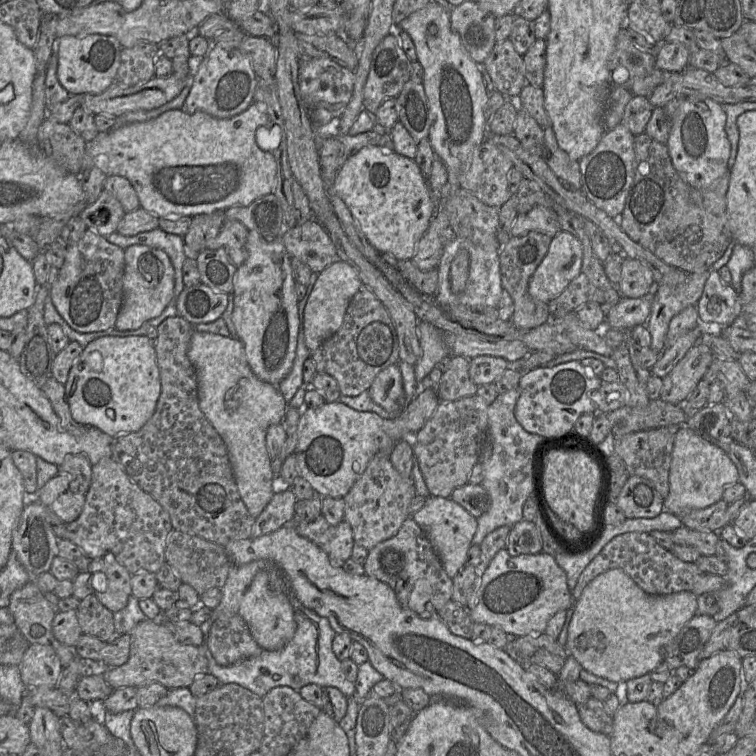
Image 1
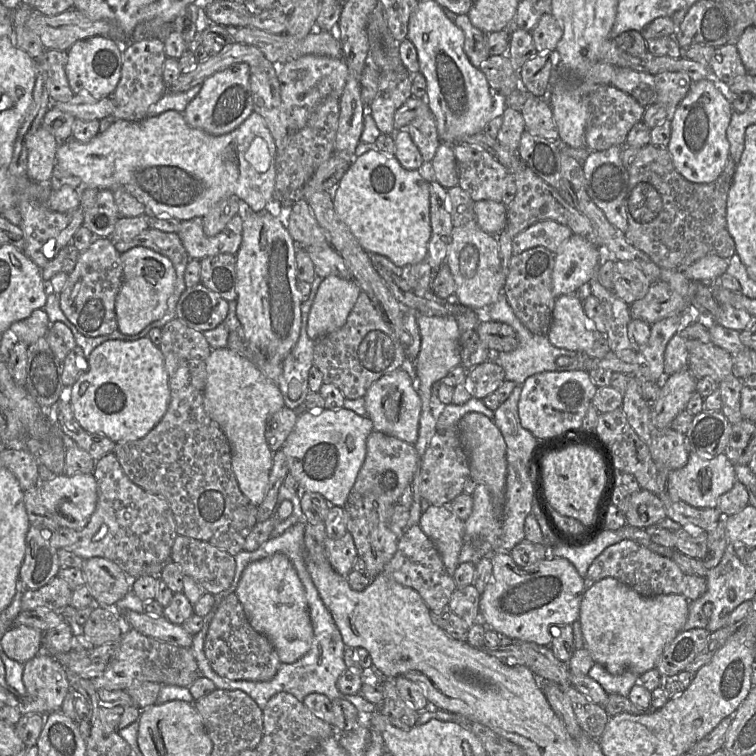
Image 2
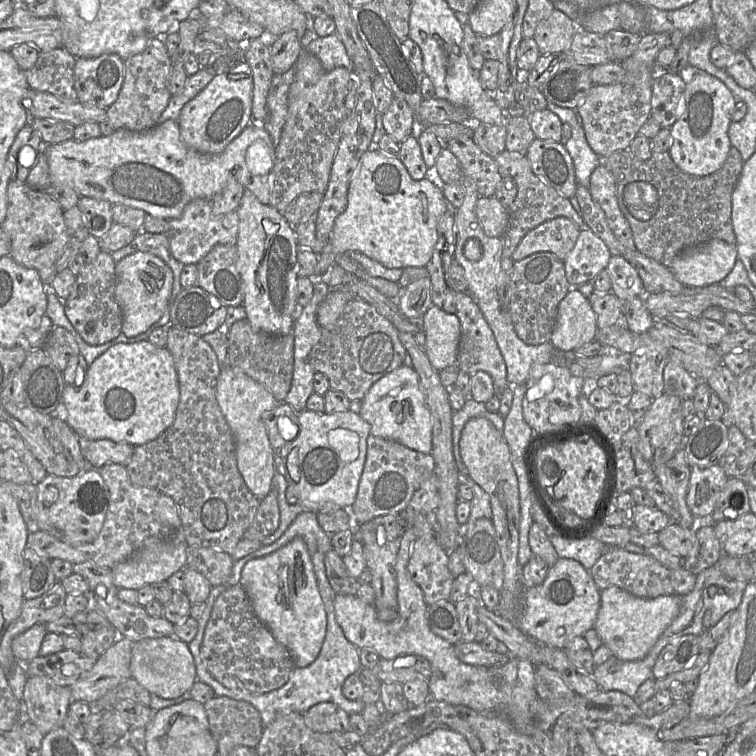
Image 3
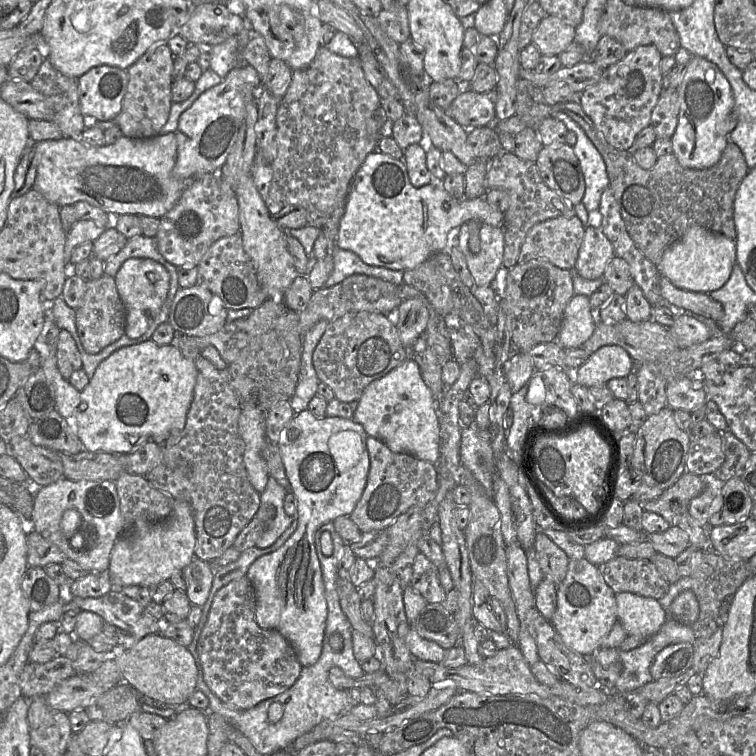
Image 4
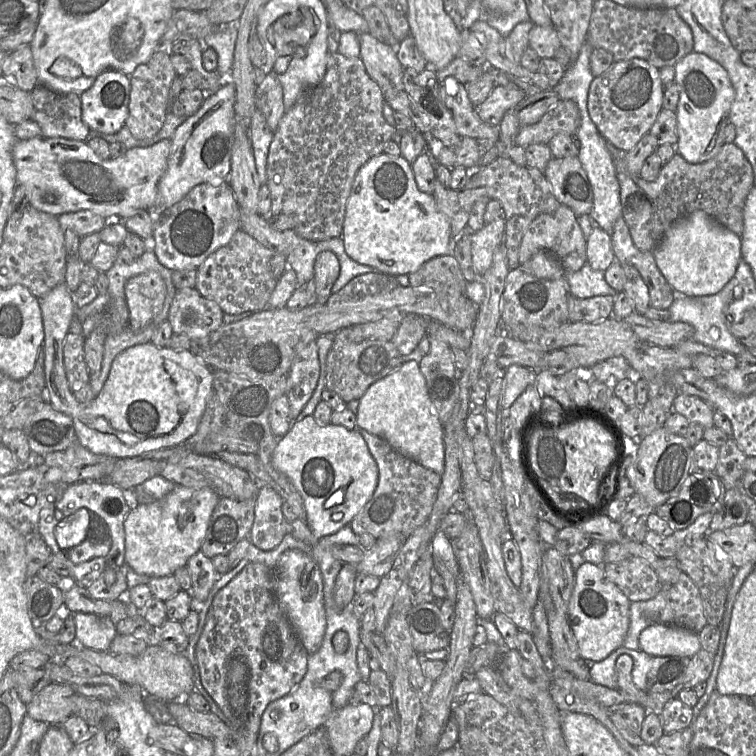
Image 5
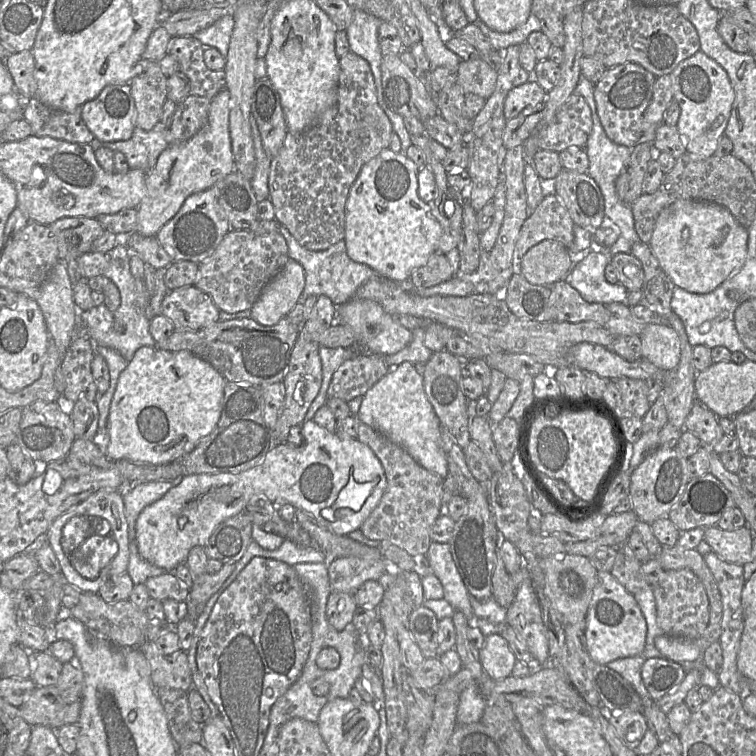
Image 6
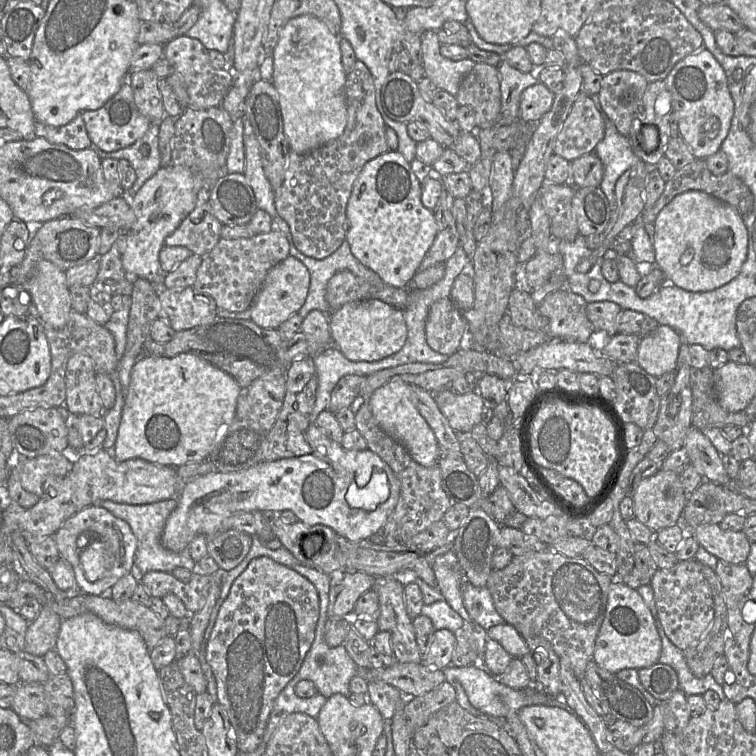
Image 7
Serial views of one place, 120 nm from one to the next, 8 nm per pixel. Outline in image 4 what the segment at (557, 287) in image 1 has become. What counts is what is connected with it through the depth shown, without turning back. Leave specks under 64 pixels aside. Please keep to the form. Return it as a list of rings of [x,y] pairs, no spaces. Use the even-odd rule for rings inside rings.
[[[588,225],[573,272],[588,280],[602,278],[613,256],[613,246],[603,231]]]

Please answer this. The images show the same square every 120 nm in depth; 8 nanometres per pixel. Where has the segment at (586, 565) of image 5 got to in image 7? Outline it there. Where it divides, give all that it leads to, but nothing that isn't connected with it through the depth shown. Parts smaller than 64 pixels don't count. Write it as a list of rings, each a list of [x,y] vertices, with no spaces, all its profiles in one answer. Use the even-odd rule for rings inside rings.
[[[612,579],[604,620],[595,643],[594,661],[601,668],[617,674],[623,669],[639,670],[659,663],[661,651],[662,642],[654,618],[641,596],[620,579]]]

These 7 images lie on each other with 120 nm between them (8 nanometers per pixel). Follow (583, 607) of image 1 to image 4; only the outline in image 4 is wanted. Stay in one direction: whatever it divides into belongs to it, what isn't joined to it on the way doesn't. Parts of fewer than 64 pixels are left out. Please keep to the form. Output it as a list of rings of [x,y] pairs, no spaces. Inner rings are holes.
[[[622,592],[615,594],[615,600],[617,622],[628,636],[637,635],[649,639],[667,621],[667,613],[656,599]]]

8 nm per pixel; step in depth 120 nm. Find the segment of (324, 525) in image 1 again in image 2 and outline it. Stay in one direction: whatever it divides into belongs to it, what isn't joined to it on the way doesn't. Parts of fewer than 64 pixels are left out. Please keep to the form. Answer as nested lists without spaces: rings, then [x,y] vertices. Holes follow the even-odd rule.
[[[349,531],[339,539],[327,537],[325,539],[327,558],[334,570],[347,578],[354,570],[354,562],[358,557],[353,536]]]

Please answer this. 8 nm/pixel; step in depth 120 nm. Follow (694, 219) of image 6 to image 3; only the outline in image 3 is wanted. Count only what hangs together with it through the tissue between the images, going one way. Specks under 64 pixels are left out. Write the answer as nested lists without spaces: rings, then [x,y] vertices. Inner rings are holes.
[[[713,239],[675,257],[669,269],[685,287],[702,287],[721,282],[737,259],[736,245]]]

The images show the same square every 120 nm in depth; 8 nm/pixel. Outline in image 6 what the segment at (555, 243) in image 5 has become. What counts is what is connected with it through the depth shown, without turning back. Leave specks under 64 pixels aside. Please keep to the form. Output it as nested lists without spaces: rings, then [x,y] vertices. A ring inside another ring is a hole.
[[[547,193],[524,221],[513,257],[522,259],[531,247],[544,240],[553,240],[569,248],[574,240],[573,226],[564,204],[554,193]]]

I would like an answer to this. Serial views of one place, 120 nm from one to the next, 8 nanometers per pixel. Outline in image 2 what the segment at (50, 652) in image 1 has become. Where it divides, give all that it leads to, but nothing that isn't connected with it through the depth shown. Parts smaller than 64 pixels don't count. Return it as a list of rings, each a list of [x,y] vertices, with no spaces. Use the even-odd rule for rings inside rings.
[[[39,653],[24,663],[22,679],[27,695],[42,701],[46,714],[60,711],[66,695],[71,691],[64,667],[48,653]]]

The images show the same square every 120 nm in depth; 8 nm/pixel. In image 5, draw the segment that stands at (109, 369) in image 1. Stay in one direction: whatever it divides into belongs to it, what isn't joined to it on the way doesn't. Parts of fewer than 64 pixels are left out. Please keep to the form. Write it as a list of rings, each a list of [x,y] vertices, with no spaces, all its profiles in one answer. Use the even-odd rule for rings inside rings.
[[[64,282],[53,288],[45,297],[38,299],[45,335],[43,343],[45,381],[50,404],[56,410],[71,417],[76,439],[80,444],[97,455],[127,458],[182,445],[197,431],[208,396],[213,390],[213,371],[203,361],[189,350],[175,351],[169,347],[158,347],[151,342],[129,347],[114,359],[101,392],[90,404],[81,403],[76,399],[68,384],[63,356],[65,338],[70,332],[76,311],[72,292]]]

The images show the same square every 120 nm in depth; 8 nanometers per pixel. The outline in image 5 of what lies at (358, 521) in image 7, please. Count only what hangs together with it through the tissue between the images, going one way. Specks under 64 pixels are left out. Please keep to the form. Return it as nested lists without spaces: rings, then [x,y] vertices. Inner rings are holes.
[[[312,415],[294,421],[287,434],[278,438],[273,465],[288,476],[300,493],[306,512],[305,521],[317,539],[350,525],[352,519],[372,498],[379,477],[378,465],[359,429],[349,430],[332,423],[321,425]],[[175,485],[175,487],[170,491],[168,494],[166,494],[164,497],[153,501],[149,504],[139,504],[132,510],[130,510],[128,516],[125,519],[124,522],[124,530],[125,530],[125,564],[134,570],[138,574],[144,574],[149,576],[150,578],[153,577],[163,577],[163,576],[170,576],[174,575],[175,571],[178,570],[181,567],[185,567],[189,558],[194,555],[195,553],[199,552],[201,549],[201,546],[204,542],[207,528],[209,525],[210,517],[217,506],[218,502],[220,500],[220,496],[211,490],[210,488],[191,488],[183,485]]]

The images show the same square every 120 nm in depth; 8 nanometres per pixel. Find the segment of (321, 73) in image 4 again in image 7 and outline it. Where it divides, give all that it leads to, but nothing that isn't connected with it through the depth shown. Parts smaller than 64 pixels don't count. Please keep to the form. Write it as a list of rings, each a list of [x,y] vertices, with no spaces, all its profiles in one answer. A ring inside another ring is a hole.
[[[358,59],[353,70],[346,75],[345,97],[347,124],[342,135],[306,154],[298,154],[290,149],[284,181],[274,194],[277,213],[288,223],[296,248],[304,255],[316,259],[330,256],[346,240],[346,207],[353,184],[368,161],[389,150],[386,124],[376,105],[373,76],[368,67]]]

